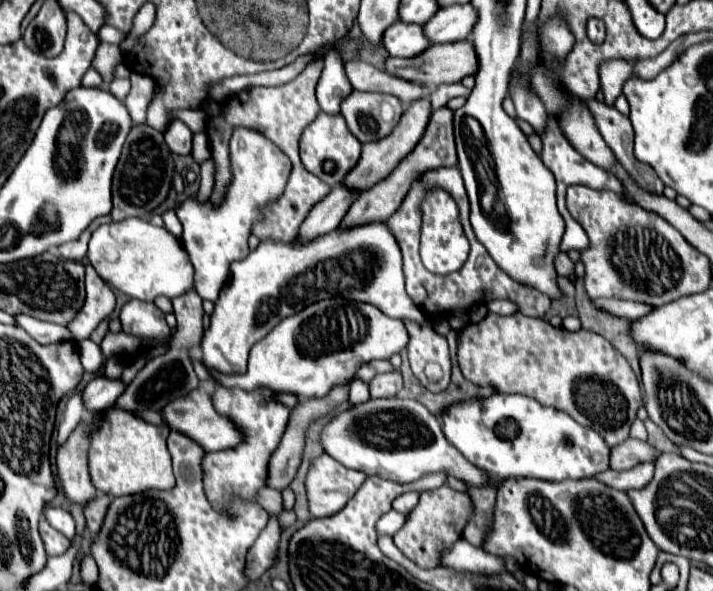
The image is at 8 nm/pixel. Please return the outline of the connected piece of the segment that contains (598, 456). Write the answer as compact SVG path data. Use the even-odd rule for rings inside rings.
M493 394L483 400L457 402L443 416L443 432L473 466L499 480L541 478L561 482L567 478L591 478L609 468L611 448L601 434L577 424L569 414L541 406L523 394Z

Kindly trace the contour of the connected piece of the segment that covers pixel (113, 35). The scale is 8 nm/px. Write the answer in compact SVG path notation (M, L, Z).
M105 26L105 28L101 28L101 32L99 32L99 40L111 42L111 44L119 44L119 42L125 40L125 34L123 34L121 30L117 30L117 28Z

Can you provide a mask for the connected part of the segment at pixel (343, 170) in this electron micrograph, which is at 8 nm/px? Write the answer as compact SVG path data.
M321 112L301 134L299 138L299 156L303 166L315 174L319 180L323 180L329 186L337 186L343 182L347 172L359 162L361 156L361 142L347 130L347 124L343 122L343 116L331 116Z

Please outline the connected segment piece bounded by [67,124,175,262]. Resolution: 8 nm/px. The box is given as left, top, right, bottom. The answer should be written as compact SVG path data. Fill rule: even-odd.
M143 124L143 126L133 126L127 142L123 146L121 158L117 162L115 174L113 174L113 210L111 210L111 218L97 218L83 234L79 240L69 242L67 244L67 260L83 260L87 254L87 242L93 234L93 230L99 224L105 222L119 222L125 218L145 218L149 216L159 204L165 202L171 182L173 182L173 174L175 174L175 162L171 156L171 150L167 148L165 140L163 140L163 132Z

